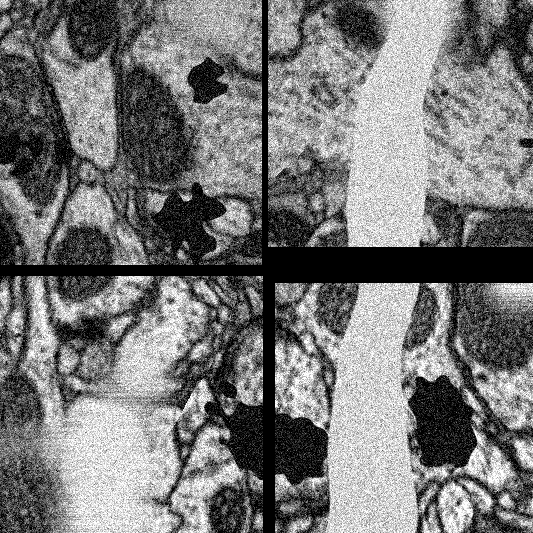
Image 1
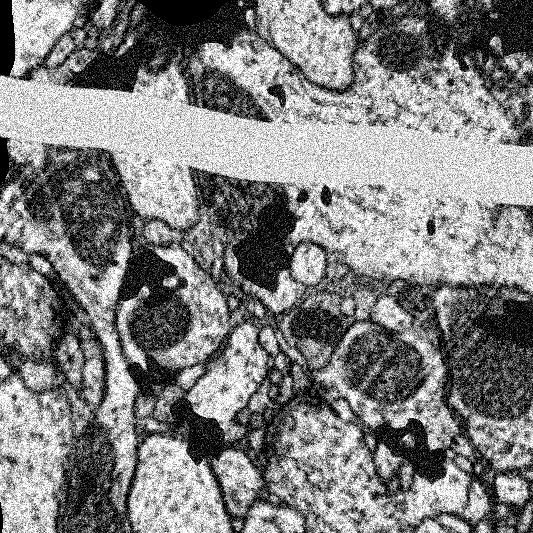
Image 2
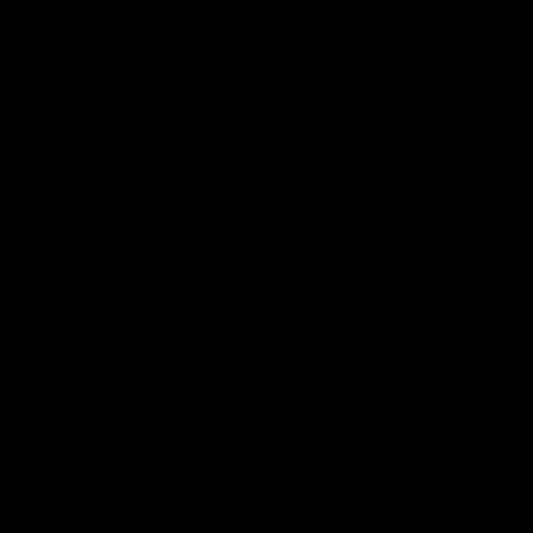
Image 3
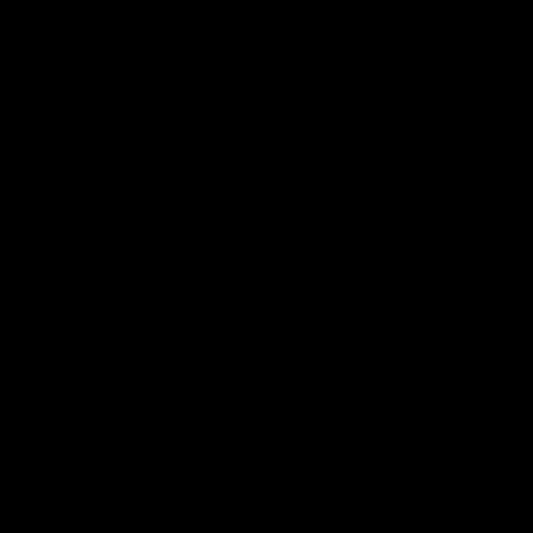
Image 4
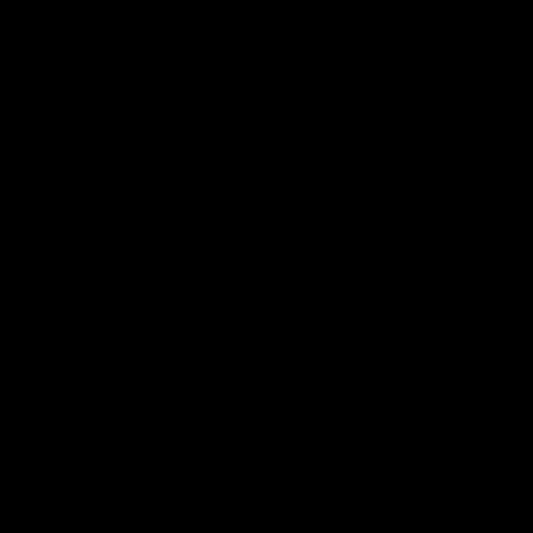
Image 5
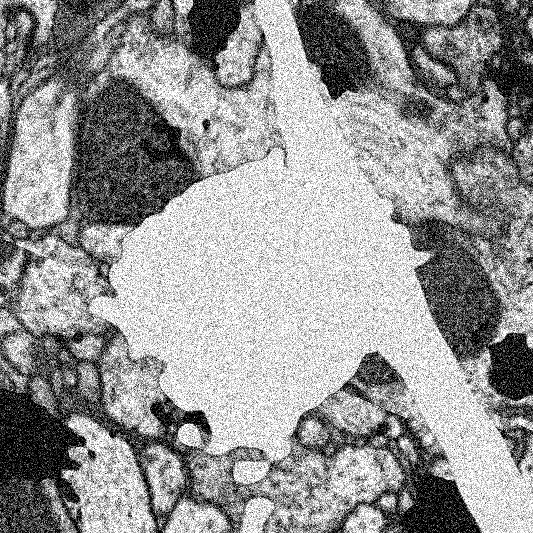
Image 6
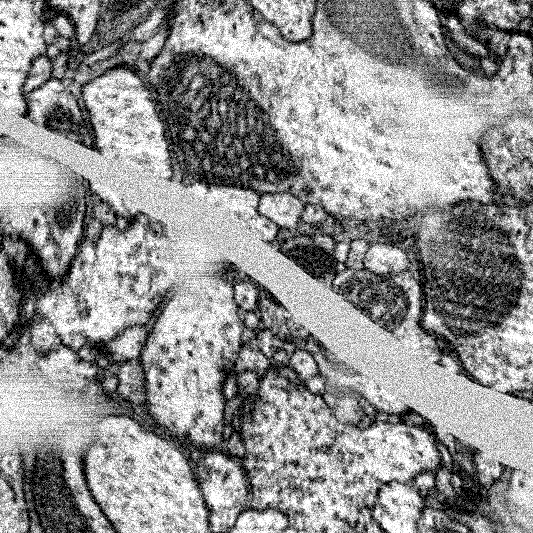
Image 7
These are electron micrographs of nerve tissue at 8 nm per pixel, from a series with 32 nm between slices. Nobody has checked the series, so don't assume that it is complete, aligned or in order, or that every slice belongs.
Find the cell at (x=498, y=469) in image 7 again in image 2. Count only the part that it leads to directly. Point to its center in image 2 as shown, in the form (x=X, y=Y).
(x=511, y=490)

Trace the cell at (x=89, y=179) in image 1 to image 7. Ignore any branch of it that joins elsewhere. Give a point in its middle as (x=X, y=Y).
(x=104, y=213)

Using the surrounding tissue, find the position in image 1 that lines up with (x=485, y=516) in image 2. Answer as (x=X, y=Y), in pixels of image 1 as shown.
(x=508, y=483)

